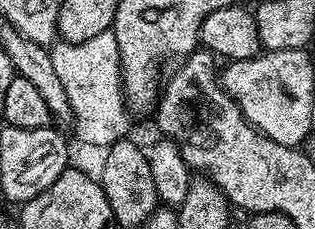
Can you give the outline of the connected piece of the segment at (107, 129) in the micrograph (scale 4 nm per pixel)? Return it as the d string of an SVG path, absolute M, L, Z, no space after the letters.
M113 30L101 32L93 39L80 44L57 42L50 52L56 75L67 92L73 111L73 132L90 147L106 149L125 138L128 132L129 110L122 89L122 68L119 65L119 48Z

